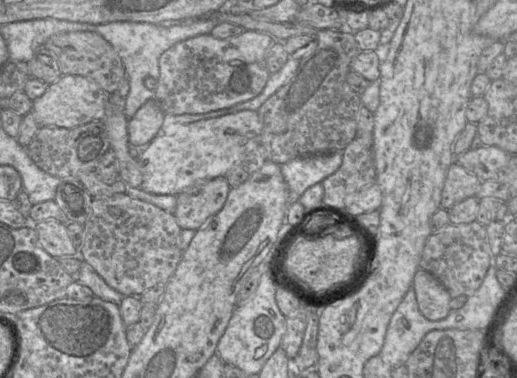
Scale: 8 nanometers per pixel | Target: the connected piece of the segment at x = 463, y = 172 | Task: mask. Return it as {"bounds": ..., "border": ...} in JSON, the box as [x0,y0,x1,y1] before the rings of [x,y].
{"bounds":[441,163,481,210],"border":[[[452,163],[441,192],[441,208],[448,210],[455,204],[475,196],[481,183],[476,175],[458,163]]]}

